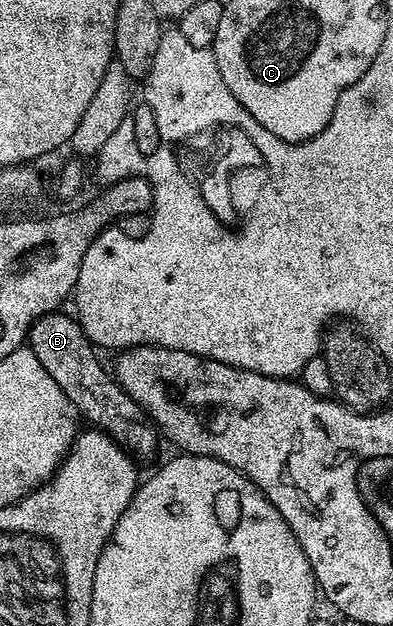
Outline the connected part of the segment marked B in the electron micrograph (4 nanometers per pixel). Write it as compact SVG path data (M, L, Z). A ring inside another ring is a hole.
M63 311L38 317L31 324L29 334L29 348L33 355L41 361L41 366L55 379L61 391L65 392L66 398L73 403L76 414L86 424L109 434L132 456L147 457L157 445L158 434L144 419L145 414L140 406L99 363L91 341L92 338L79 326L78 320L74 316L66 317Z

